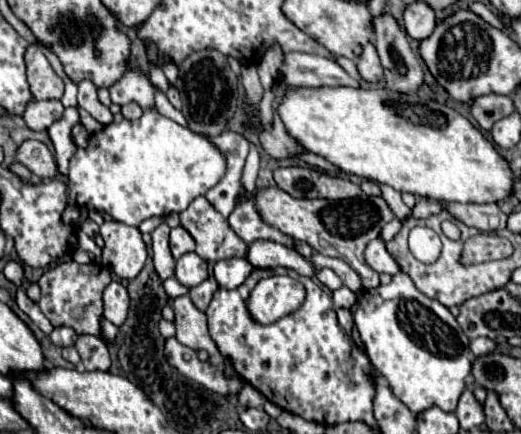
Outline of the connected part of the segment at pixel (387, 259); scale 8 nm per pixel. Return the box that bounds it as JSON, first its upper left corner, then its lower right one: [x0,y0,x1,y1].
[365,238,399,274]

